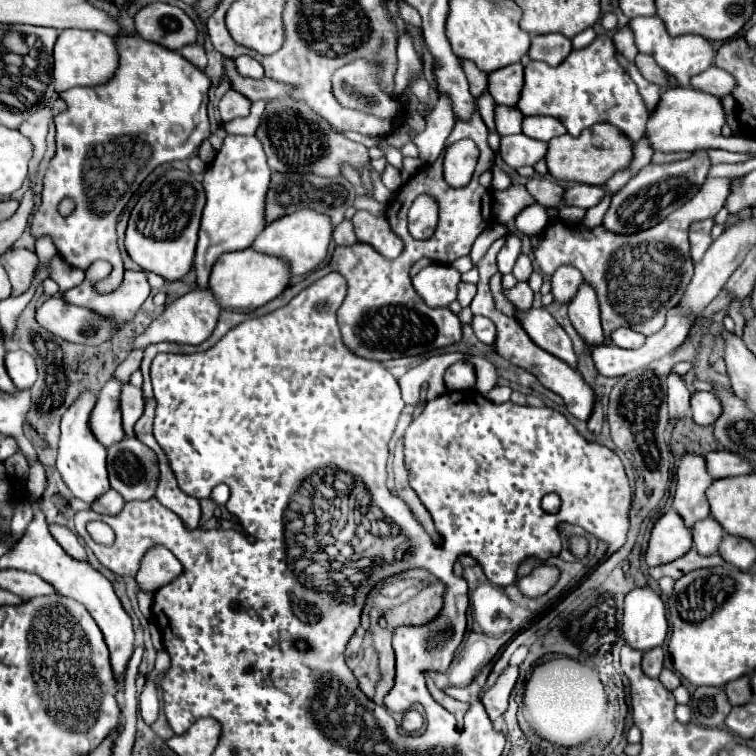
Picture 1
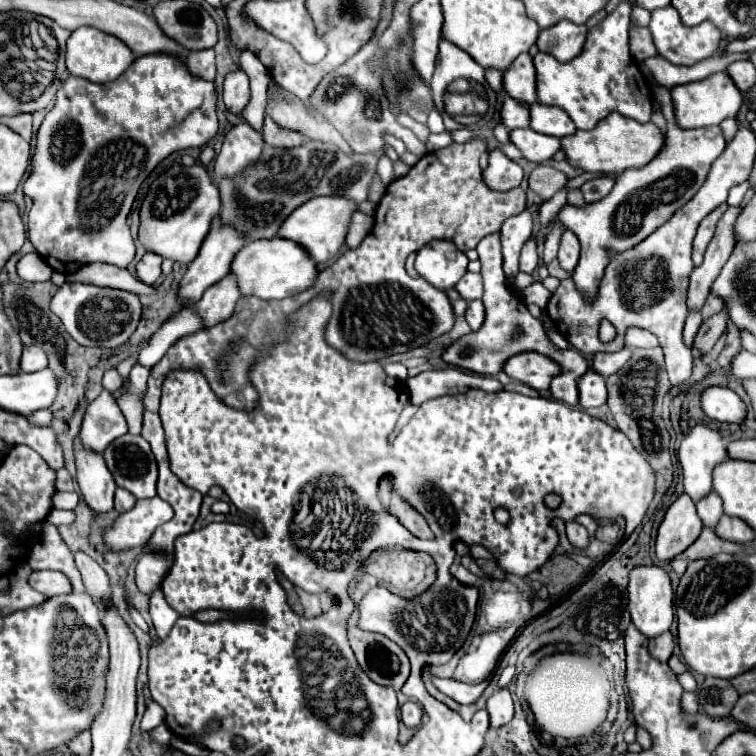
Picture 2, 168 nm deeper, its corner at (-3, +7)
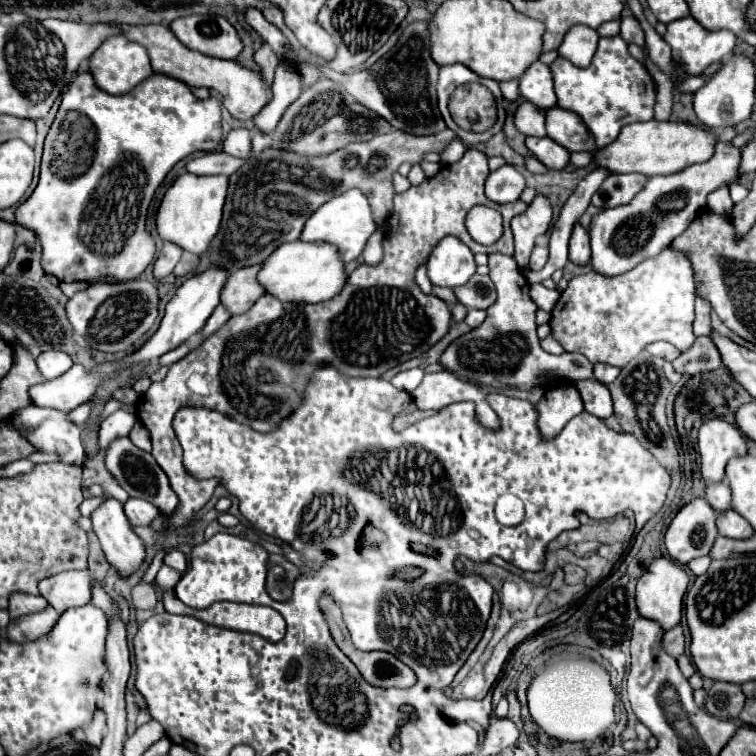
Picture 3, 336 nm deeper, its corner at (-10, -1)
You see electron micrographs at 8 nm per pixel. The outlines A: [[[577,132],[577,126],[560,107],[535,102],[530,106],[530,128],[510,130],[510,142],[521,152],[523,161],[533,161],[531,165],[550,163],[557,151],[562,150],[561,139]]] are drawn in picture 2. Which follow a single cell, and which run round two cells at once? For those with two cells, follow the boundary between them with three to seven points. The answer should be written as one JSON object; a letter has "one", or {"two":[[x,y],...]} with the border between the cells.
{"A":{"two":[[529,128],[545,134],[560,139]]}}

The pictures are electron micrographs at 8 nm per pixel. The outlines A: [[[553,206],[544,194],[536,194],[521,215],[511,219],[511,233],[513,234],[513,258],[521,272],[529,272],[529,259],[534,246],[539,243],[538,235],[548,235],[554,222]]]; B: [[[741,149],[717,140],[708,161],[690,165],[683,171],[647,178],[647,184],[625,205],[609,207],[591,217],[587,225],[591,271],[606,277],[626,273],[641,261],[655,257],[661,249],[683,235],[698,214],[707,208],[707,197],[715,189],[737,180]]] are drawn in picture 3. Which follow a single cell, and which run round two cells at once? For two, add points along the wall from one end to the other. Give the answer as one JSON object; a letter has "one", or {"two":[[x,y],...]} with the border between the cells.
{"A":"one","B":"one"}

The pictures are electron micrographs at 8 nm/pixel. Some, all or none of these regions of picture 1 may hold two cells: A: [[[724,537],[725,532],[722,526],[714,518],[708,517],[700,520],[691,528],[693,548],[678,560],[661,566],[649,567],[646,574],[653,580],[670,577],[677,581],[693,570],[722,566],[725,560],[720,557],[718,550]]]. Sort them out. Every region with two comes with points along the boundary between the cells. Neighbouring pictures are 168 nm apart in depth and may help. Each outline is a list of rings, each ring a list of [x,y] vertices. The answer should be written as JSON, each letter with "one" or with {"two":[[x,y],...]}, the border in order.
{"A":{"two":[[694,547],[701,555],[718,555]]}}

